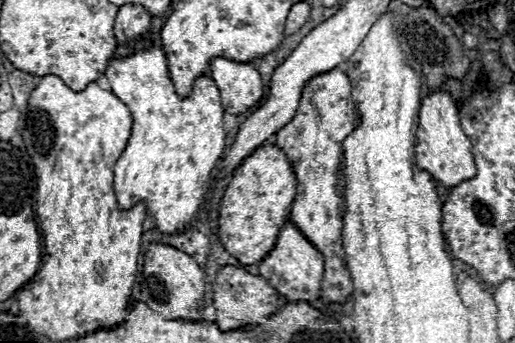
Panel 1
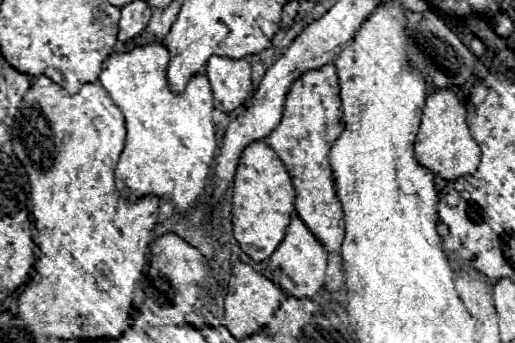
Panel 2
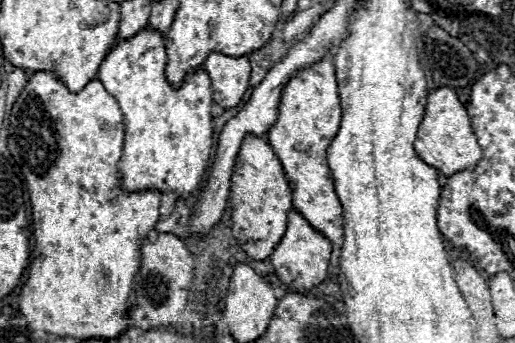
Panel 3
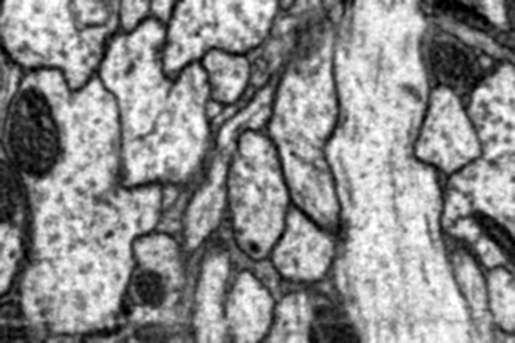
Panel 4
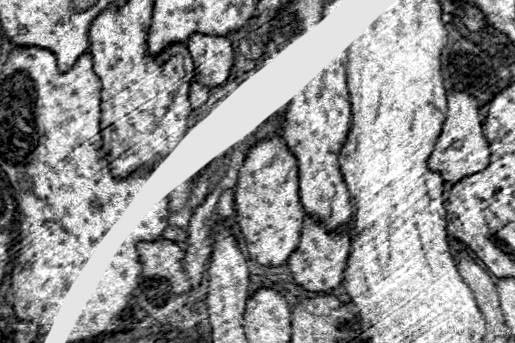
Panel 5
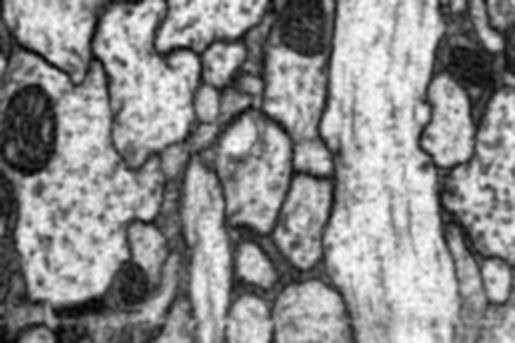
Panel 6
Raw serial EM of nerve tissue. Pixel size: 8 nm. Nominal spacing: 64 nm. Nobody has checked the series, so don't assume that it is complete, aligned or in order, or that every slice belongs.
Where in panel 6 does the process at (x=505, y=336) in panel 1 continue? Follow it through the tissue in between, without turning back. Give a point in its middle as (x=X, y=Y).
(x=496, y=274)

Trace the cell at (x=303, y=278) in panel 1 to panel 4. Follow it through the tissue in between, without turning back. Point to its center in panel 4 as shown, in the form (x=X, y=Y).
(x=306, y=250)

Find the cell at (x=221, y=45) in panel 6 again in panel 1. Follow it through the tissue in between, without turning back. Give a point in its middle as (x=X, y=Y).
(x=239, y=82)

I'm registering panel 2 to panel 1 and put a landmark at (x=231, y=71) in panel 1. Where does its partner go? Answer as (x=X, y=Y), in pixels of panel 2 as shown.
(x=227, y=73)

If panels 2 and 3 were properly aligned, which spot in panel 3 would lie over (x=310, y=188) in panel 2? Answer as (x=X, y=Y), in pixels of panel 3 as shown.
(x=310, y=188)

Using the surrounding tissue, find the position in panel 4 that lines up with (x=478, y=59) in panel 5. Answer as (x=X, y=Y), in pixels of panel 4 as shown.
(x=466, y=50)

